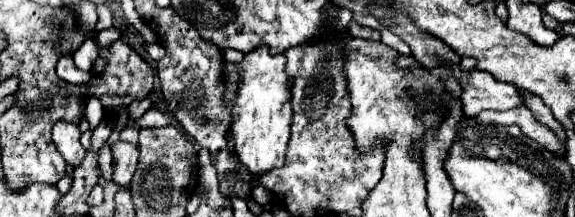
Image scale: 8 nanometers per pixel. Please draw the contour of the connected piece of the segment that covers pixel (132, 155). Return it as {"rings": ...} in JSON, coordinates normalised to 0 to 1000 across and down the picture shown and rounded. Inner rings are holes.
{"rings":[[[202,654],[202,664],[195,664],[195,710],[198,710],[195,839],[205,848],[209,866],[223,876],[230,802],[240,756],[240,673],[223,664],[223,654]]]}

